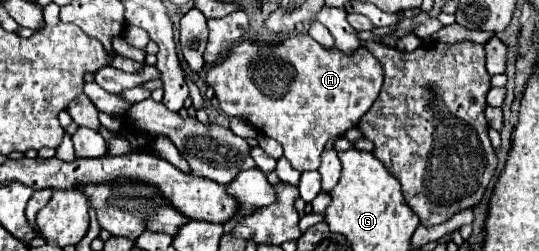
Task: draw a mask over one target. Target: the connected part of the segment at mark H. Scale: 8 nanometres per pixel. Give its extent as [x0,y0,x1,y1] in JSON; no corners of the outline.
[206,33,382,171]

